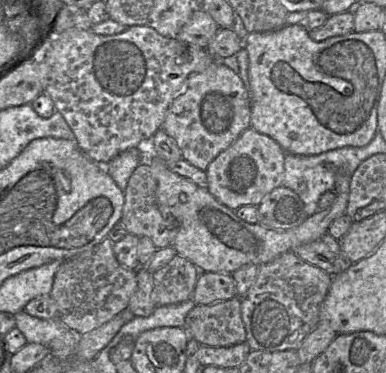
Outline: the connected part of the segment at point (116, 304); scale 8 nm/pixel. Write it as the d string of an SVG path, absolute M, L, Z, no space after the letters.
M105 238L91 249L62 261L55 274L50 295L57 304L59 319L78 334L85 334L100 327L127 309L129 300L137 289L136 270L127 269L117 261L113 243L109 238Z

